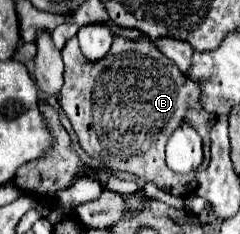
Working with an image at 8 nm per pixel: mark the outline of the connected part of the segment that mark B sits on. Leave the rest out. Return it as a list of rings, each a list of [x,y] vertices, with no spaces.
[[[75,36],[61,52],[65,62],[65,82],[59,92],[59,104],[75,128],[81,148],[91,158],[99,158],[111,170],[131,172],[173,196],[189,196],[195,192],[195,174],[177,174],[167,168],[165,140],[183,120],[189,120],[203,138],[203,168],[207,168],[209,130],[215,124],[215,116],[197,104],[199,86],[187,80],[183,72],[145,38],[113,40],[109,54],[97,62],[87,62],[81,56]]]

